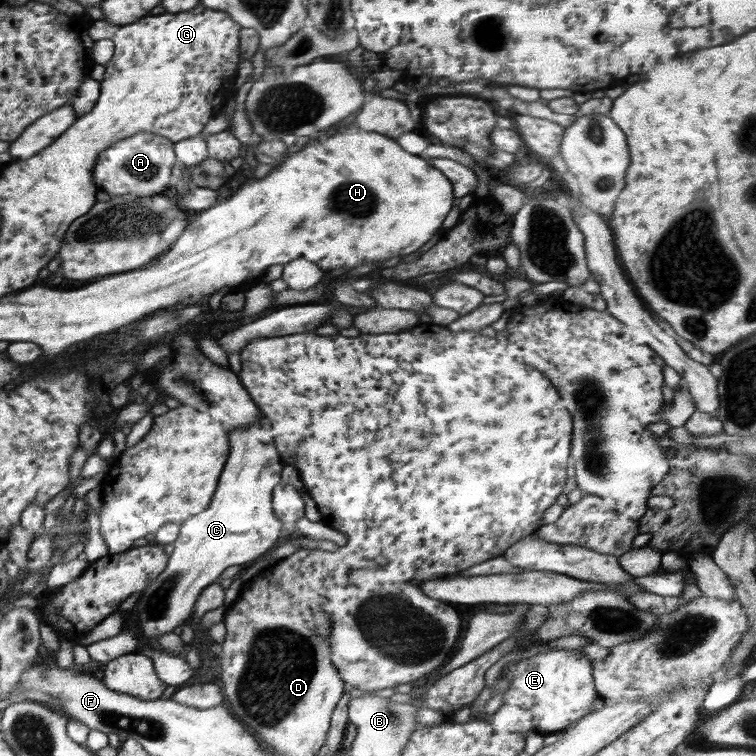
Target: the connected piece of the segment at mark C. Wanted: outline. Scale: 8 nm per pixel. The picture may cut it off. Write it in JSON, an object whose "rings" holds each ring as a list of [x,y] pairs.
{"rings":[[[266,416],[258,418],[258,422],[247,427],[238,427],[229,431],[229,455],[226,466],[222,469],[220,480],[214,496],[206,510],[195,514],[181,522],[178,538],[173,542],[174,551],[170,554],[166,568],[162,574],[146,586],[136,604],[136,616],[140,624],[140,632],[149,640],[158,639],[161,634],[172,632],[176,627],[183,626],[192,614],[194,605],[202,590],[222,574],[229,566],[242,565],[255,561],[258,556],[268,552],[283,528],[274,514],[272,497],[274,488],[281,481],[281,470],[284,468],[276,448],[271,423]]]}

